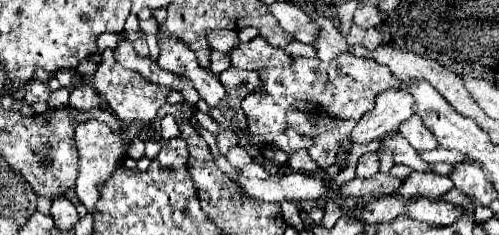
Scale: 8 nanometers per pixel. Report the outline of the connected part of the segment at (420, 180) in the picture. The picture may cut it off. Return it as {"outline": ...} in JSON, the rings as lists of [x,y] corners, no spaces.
{"outline":[[[414,171],[408,179],[404,179],[402,183],[402,191],[398,191],[398,195],[402,197],[410,197],[410,195],[422,195],[428,199],[438,199],[442,195],[446,195],[450,189],[454,187],[450,177],[438,175],[438,173],[418,173]]]}

